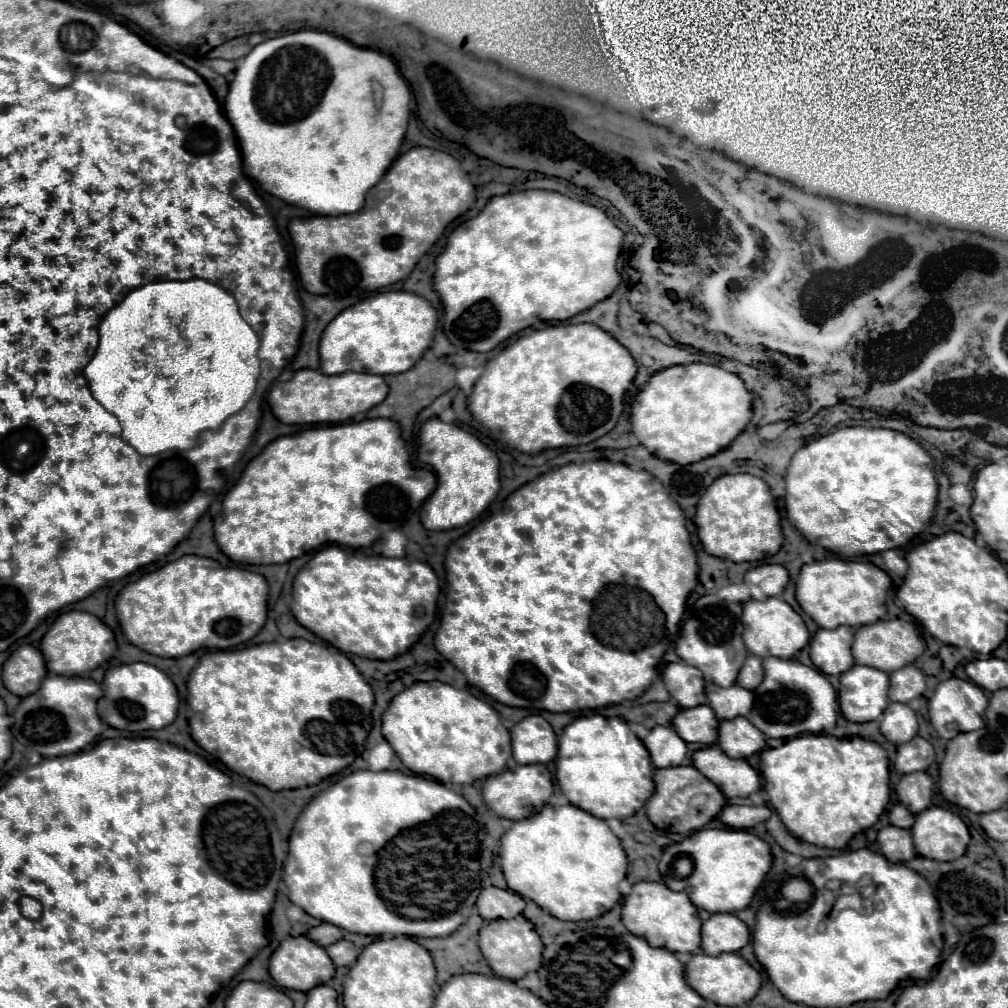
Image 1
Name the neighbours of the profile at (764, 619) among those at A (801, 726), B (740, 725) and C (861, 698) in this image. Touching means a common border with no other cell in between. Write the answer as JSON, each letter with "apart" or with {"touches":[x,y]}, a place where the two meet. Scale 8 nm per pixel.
{"A":{"touches":[778,657]},"B":"apart","C":"apart"}

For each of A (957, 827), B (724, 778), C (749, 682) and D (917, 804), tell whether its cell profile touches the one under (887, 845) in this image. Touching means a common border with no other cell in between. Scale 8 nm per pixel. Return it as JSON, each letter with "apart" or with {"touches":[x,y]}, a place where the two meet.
{"A":{"touches":[912,842]},"B":"apart","C":"apart","D":"apart"}

